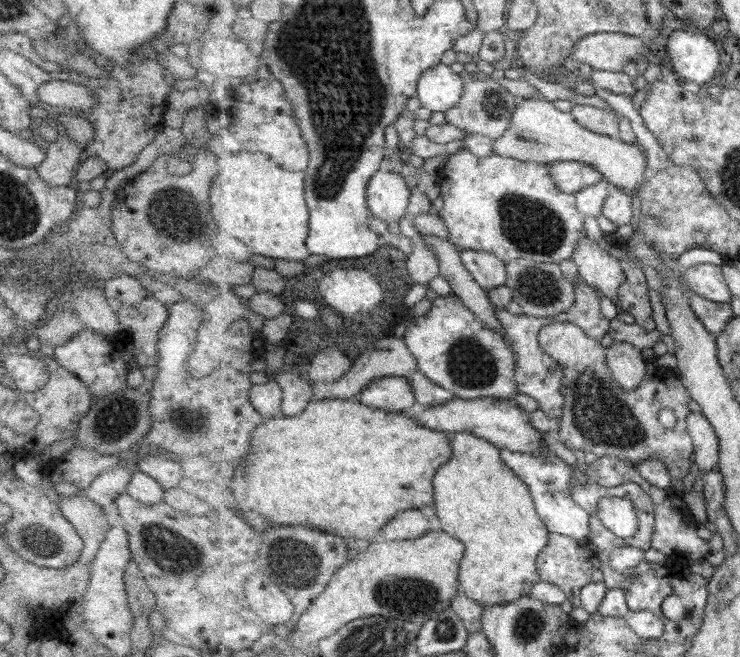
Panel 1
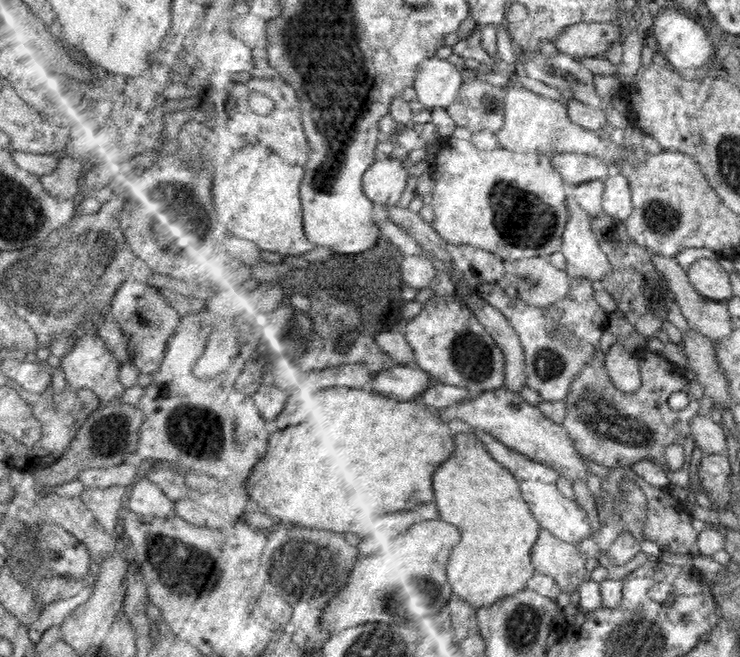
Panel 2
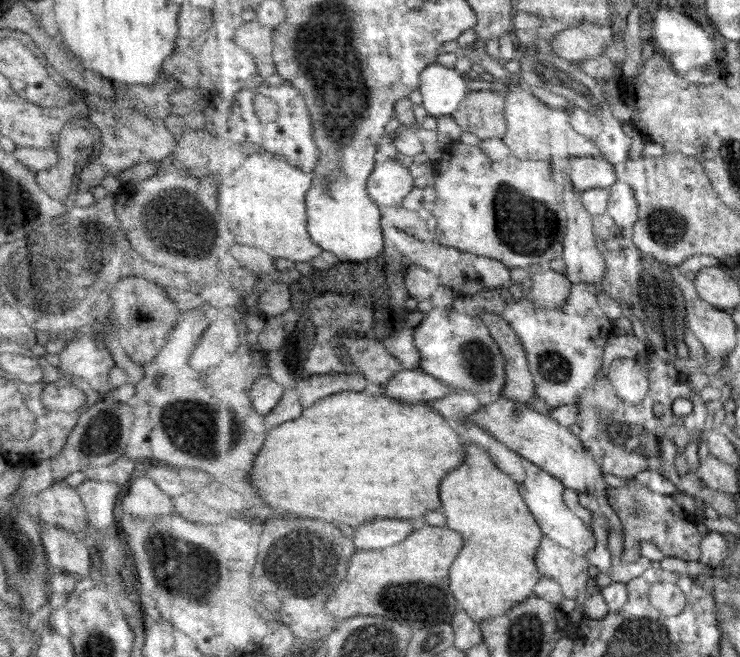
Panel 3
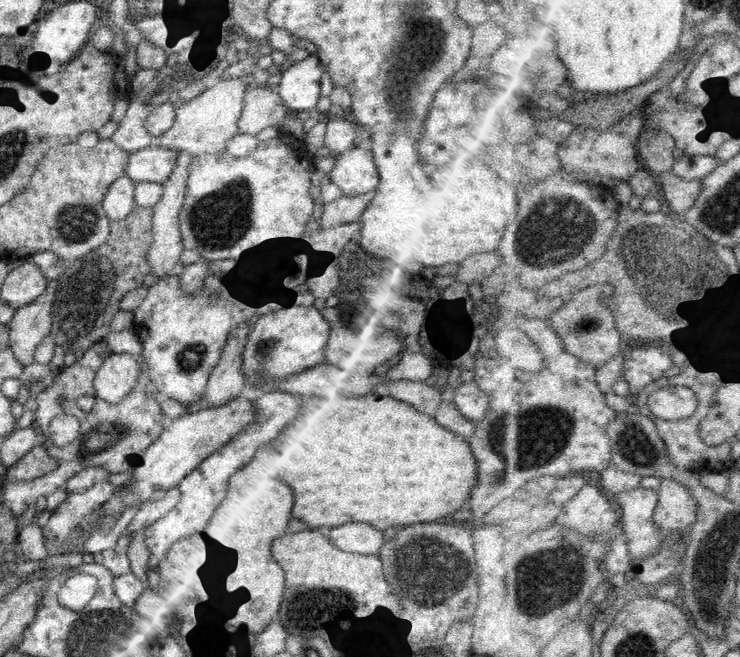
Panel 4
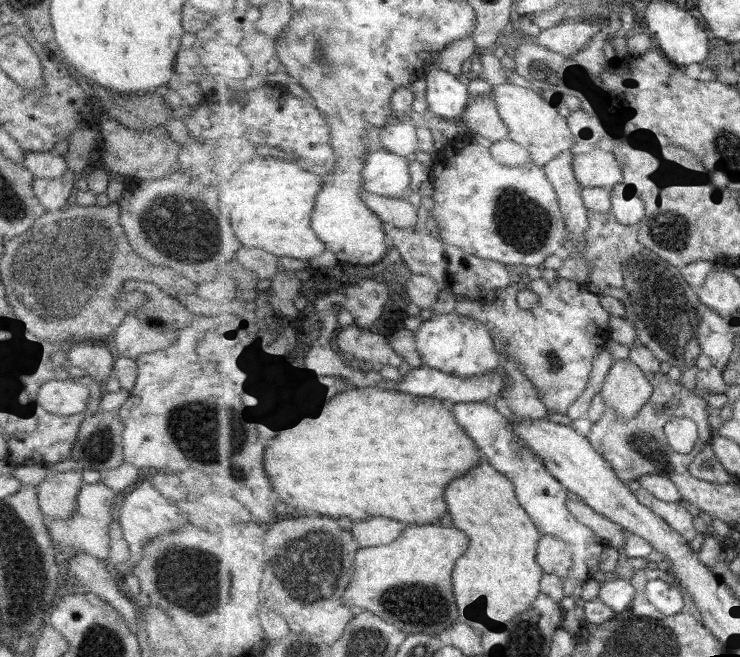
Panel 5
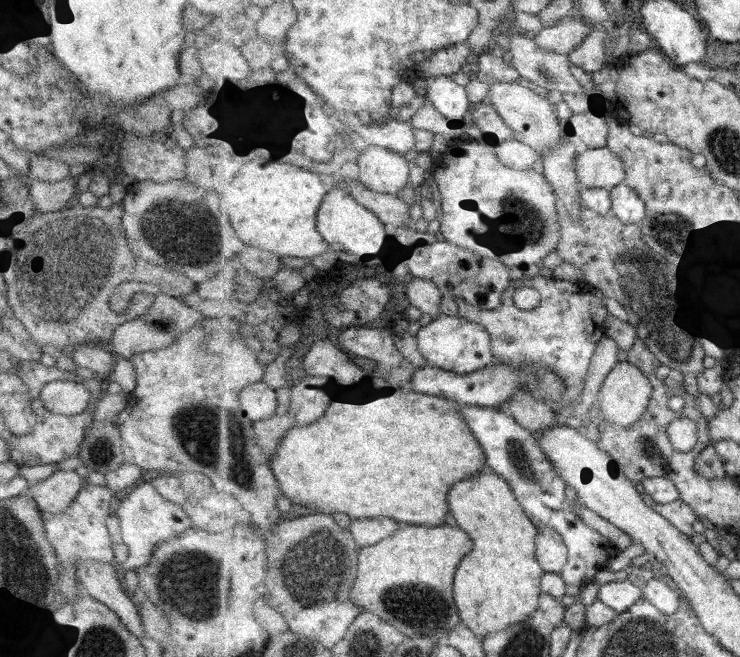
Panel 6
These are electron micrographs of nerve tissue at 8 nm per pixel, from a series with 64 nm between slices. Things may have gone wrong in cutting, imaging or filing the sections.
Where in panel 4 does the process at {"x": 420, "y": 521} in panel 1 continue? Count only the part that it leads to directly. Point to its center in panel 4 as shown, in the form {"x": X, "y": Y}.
{"x": 361, "y": 539}

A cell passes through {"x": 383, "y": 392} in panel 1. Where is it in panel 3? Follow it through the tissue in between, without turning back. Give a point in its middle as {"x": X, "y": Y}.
{"x": 412, "y": 387}

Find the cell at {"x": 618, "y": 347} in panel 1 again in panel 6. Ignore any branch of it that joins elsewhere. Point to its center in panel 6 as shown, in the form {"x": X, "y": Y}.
{"x": 625, "y": 396}

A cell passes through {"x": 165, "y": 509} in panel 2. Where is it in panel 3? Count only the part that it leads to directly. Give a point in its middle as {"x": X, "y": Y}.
{"x": 144, "y": 500}

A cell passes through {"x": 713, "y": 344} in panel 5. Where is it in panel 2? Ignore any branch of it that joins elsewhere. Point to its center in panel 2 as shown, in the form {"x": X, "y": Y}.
{"x": 704, "y": 314}

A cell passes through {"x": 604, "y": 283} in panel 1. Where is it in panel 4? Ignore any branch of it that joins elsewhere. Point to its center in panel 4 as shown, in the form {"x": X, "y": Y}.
{"x": 161, "y": 255}

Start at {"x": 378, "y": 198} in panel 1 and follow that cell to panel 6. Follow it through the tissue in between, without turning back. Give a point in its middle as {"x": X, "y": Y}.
{"x": 380, "y": 170}

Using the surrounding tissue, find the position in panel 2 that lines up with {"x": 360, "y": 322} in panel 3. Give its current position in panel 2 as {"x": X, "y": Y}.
{"x": 356, "y": 316}

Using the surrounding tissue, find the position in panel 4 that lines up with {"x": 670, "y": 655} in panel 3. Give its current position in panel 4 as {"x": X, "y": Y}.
{"x": 73, "y": 649}

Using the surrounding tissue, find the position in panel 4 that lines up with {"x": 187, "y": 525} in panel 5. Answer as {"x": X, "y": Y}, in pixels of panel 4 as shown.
{"x": 548, "y": 531}

